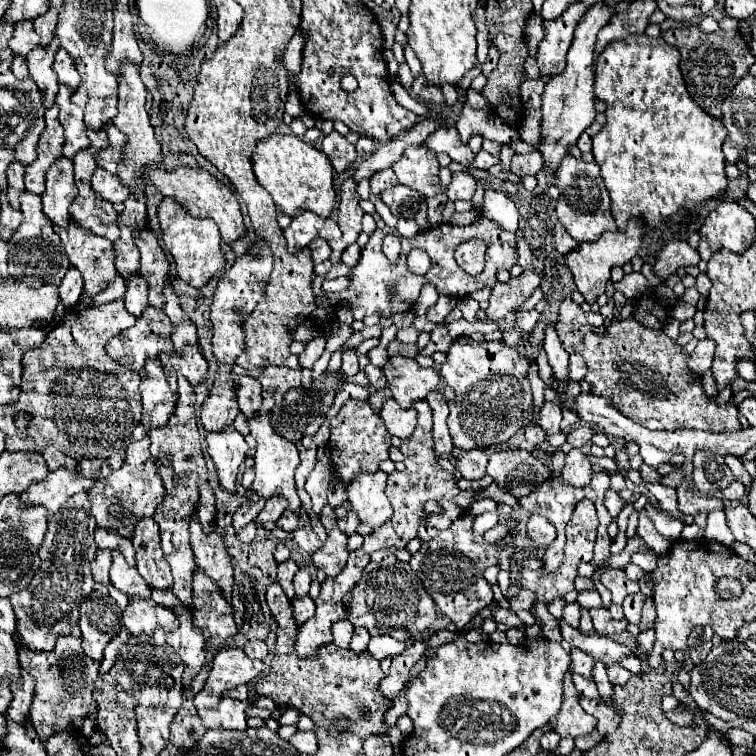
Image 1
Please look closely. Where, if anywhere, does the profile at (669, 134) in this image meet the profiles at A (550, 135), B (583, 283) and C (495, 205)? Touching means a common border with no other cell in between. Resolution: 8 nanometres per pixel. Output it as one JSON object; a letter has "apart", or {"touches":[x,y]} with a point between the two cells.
{"A":{"touches":[593,85]},"B":{"touches":[641,220]},"C":"apart"}

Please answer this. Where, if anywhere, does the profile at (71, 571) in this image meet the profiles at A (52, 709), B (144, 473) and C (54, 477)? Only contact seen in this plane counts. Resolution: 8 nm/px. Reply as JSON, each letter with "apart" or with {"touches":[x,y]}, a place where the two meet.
{"A":{"touches":[45,651]},"B":{"touches":[90,511]},"C":{"touches":[66,501]}}

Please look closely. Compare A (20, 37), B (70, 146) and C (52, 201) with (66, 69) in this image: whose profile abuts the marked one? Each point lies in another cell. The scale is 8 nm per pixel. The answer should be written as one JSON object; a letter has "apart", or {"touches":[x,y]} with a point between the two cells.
{"A":"apart","B":{"touches":[67,85]},"C":"apart"}

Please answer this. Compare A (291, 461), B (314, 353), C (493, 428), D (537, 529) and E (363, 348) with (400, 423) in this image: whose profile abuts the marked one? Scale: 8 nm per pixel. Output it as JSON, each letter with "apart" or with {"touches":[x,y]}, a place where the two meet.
{"A":"apart","B":"apart","C":"apart","D":"apart","E":"apart"}

